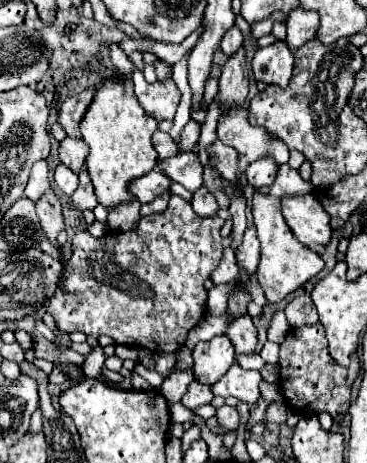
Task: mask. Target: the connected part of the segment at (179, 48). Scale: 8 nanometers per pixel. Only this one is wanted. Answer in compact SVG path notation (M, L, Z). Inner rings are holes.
M203 27L197 29L197 33L193 33L187 41L183 41L183 43L179 43L179 45L149 41L149 43L147 43L147 51L155 53L155 55L157 55L161 61L165 61L165 63L177 63L177 61L181 61L181 59L191 51L191 47L193 47L195 41L199 39L199 33L201 33L201 31L203 31Z

